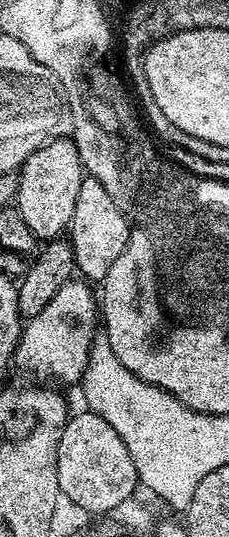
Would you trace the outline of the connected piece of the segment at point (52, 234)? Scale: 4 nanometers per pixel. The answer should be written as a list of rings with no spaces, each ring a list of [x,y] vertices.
[[[57,137],[40,147],[17,170],[18,196],[16,208],[20,219],[28,223],[28,231],[45,243],[61,238],[69,230],[72,211],[76,211],[76,195],[84,176],[80,151],[70,137]]]

